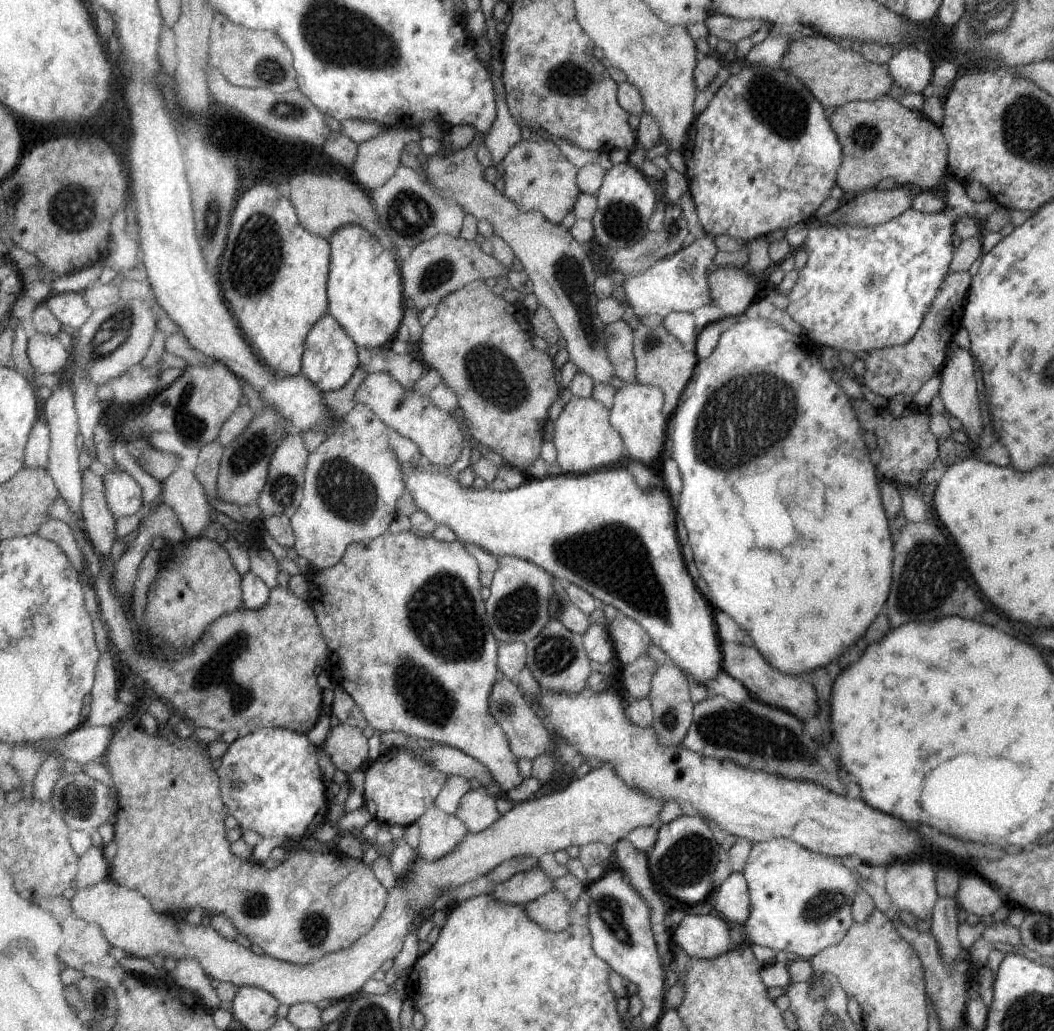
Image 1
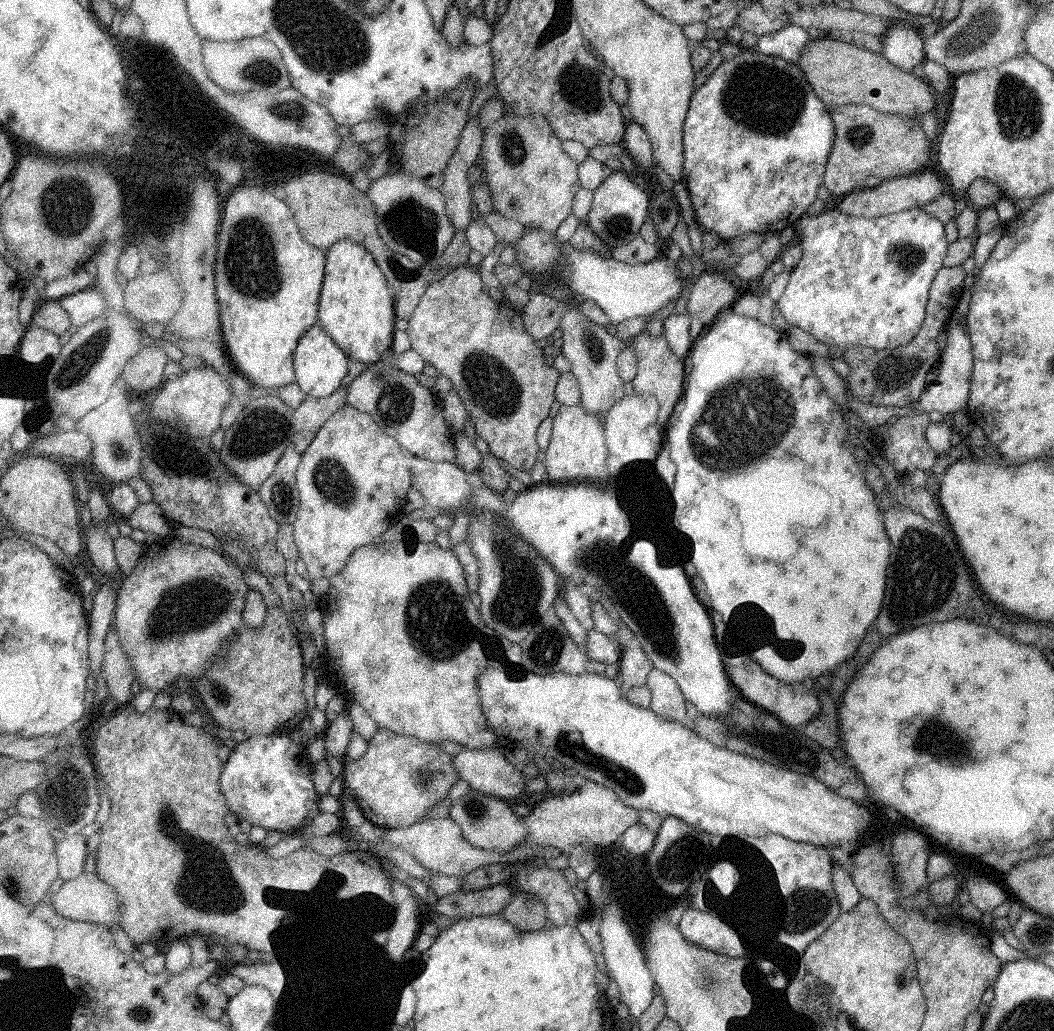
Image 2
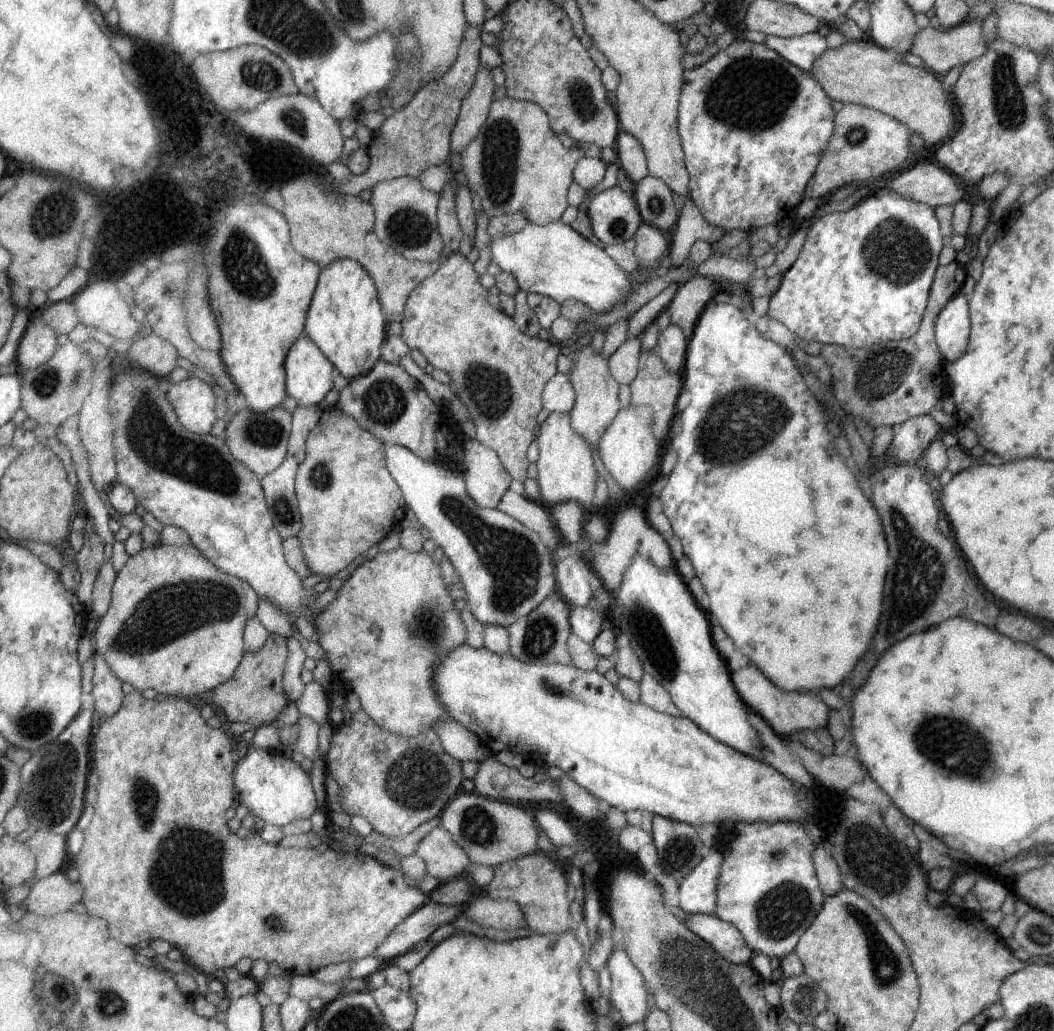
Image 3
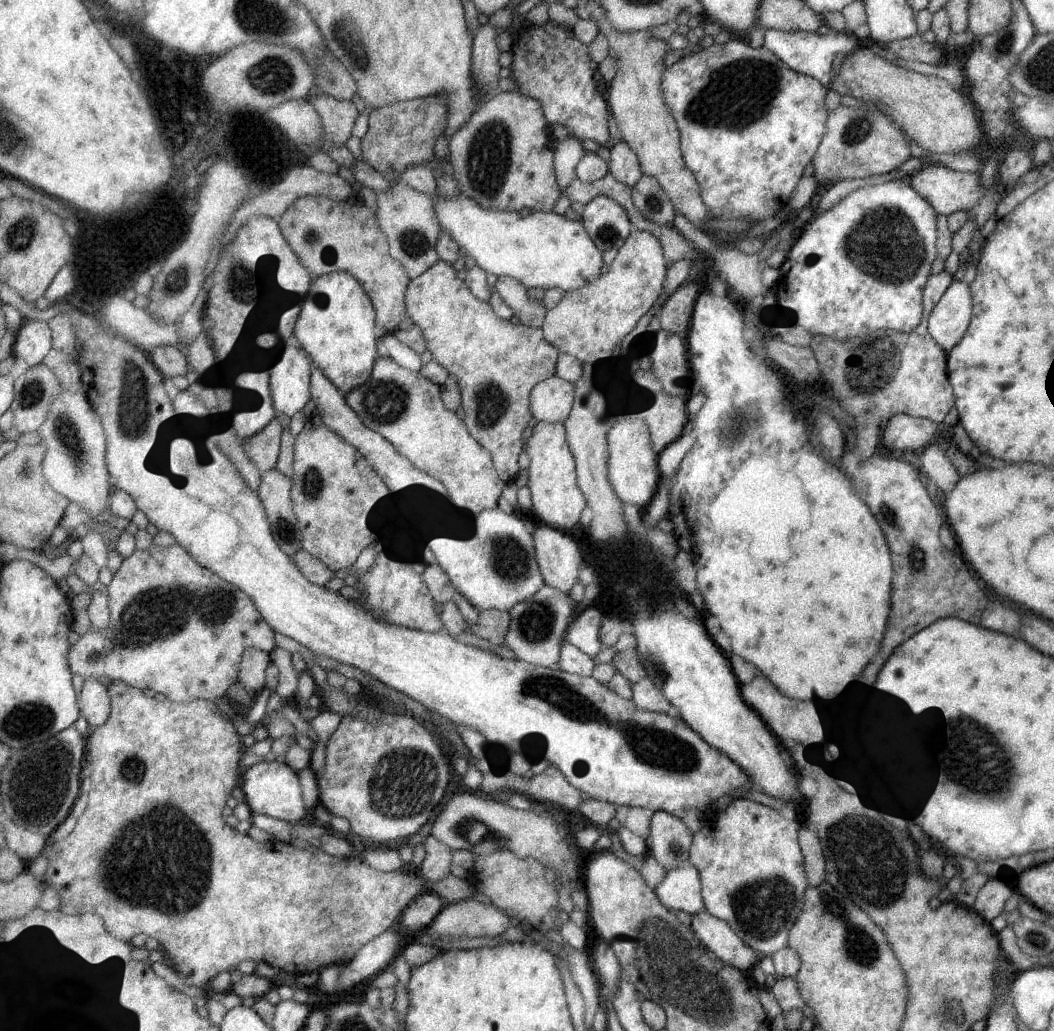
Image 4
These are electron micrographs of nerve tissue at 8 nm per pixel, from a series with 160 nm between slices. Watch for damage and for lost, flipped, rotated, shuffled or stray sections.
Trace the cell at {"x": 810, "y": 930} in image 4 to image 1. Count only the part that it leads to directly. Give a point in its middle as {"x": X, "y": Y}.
{"x": 873, "y": 964}

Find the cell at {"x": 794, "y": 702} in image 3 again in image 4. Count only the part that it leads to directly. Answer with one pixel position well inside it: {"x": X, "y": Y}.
{"x": 807, "y": 723}

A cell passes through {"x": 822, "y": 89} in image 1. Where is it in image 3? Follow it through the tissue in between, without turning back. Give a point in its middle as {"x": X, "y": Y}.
{"x": 858, "y": 72}

